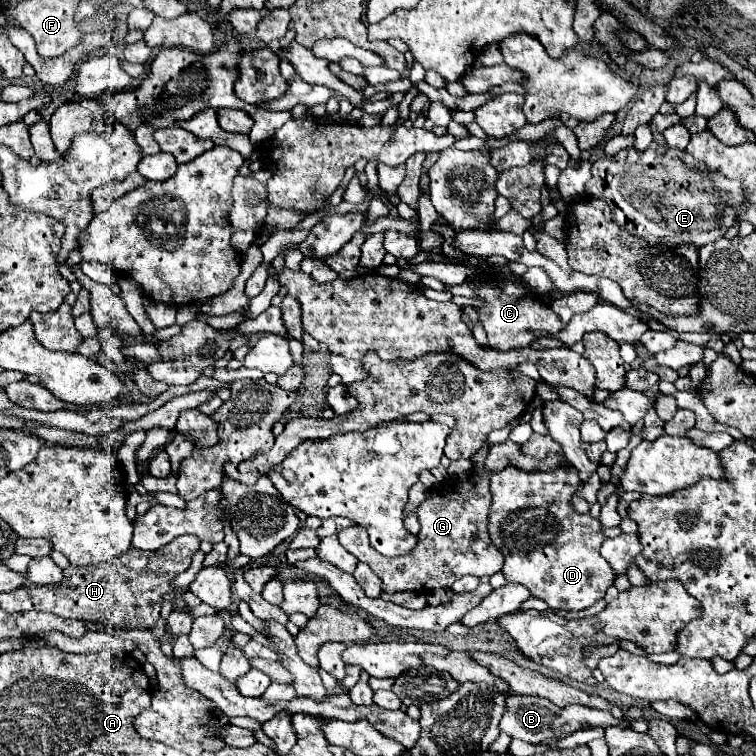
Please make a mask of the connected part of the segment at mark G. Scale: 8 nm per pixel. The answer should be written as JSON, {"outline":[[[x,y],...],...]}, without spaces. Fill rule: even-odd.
{"outline":[[[485,445],[471,461],[475,465],[475,473],[465,483],[449,483],[439,485],[429,491],[427,501],[421,503],[417,509],[419,517],[419,533],[417,533],[417,545],[401,557],[385,557],[377,553],[369,545],[369,535],[361,525],[343,529],[337,537],[341,545],[353,553],[361,563],[367,563],[383,581],[385,593],[397,593],[397,591],[433,591],[439,587],[451,587],[455,579],[461,579],[463,575],[475,575],[475,577],[491,577],[495,575],[501,565],[503,557],[493,547],[491,537],[487,533],[487,515],[489,515],[489,475],[481,469],[481,463],[485,461],[485,455],[489,451],[489,445]]]}

